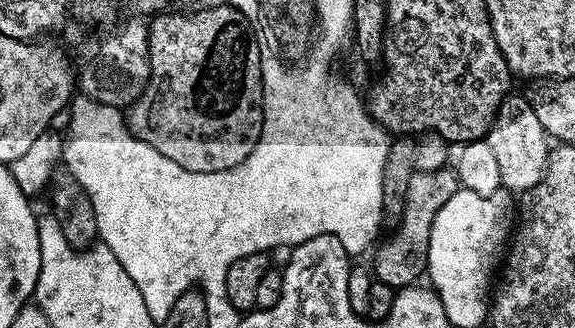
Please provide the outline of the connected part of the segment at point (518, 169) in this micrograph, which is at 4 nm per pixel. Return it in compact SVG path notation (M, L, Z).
M516 92L509 93L488 129L486 141L494 148L494 157L498 159L498 168L502 171L502 187L511 192L523 192L534 188L542 180L548 163L550 139L542 128L542 120L534 112L527 97L519 98Z

